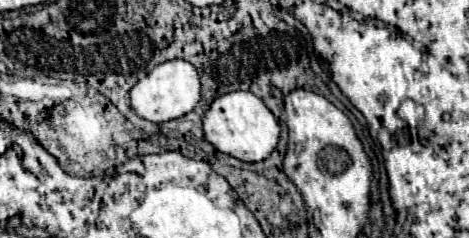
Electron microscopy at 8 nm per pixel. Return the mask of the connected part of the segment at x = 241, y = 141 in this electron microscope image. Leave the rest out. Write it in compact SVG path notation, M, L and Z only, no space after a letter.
M229 92L211 102L209 110L203 116L205 140L211 142L219 152L229 154L243 162L261 162L265 160L279 140L279 124L273 118L271 110L257 98L253 92Z

